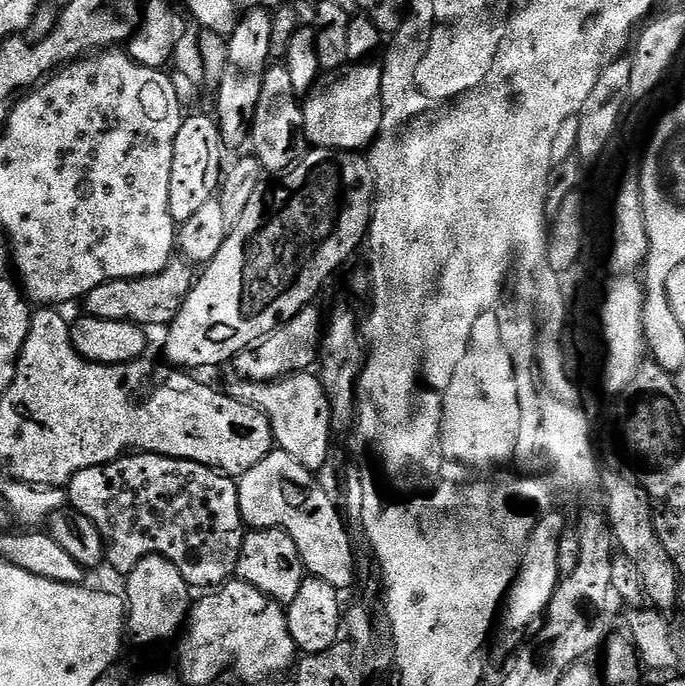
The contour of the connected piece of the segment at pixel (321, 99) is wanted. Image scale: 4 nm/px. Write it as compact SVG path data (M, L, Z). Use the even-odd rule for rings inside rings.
M352 62L334 72L321 75L303 97L304 139L312 148L337 148L343 152L360 152L375 144L380 134L383 67L376 62Z

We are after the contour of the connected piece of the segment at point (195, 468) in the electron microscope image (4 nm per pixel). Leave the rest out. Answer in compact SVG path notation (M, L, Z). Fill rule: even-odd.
M136 452L120 456L102 466L75 472L66 485L66 500L77 512L86 514L102 534L107 567L126 574L147 556L161 556L178 568L189 589L215 590L233 579L246 535L238 506L237 481L198 462Z

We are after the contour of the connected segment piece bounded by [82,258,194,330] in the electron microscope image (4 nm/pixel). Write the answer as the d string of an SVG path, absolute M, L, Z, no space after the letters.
M172 258L161 272L129 280L103 280L82 297L83 315L106 318L110 322L130 322L151 330L172 323L194 283L194 268L183 258Z

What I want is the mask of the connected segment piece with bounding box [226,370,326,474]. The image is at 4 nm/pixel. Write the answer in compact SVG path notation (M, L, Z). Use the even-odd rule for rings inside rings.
M315 371L294 372L266 384L254 384L237 379L236 384L227 385L226 391L235 400L241 400L265 416L270 424L275 447L290 454L294 462L313 474L319 473L324 456L324 424L326 428L326 401L320 377Z

